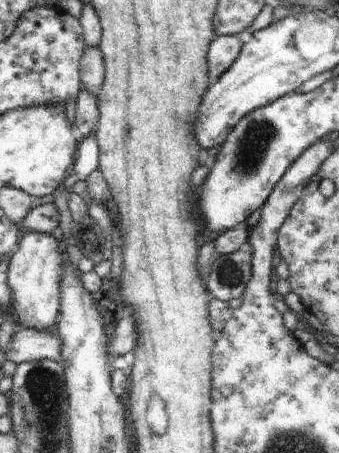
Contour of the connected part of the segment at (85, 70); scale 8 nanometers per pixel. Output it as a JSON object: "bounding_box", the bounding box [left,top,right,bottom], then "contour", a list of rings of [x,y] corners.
{"bounding_box":[80,46,105,97],"contour":[[[86,46],[80,58],[80,79],[94,97],[100,93],[105,78],[105,61],[99,46]]]}

